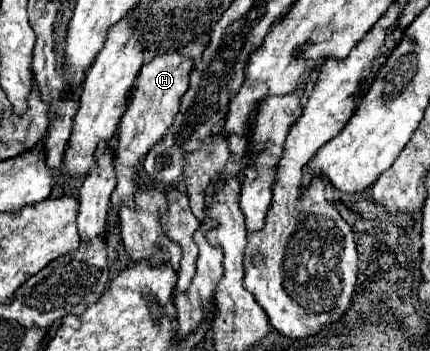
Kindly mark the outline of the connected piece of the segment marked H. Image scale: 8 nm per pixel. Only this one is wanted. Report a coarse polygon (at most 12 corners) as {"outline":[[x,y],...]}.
{"outline":[[193,59],[141,67],[119,123],[115,207],[133,203],[137,165],[169,131]]}

